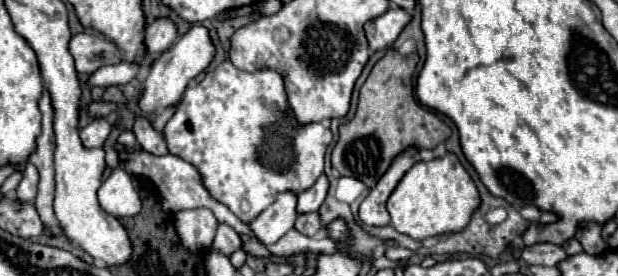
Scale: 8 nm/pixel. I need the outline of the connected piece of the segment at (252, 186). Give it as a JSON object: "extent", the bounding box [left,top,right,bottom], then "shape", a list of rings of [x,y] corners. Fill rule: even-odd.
{"extent":[162,60,332,224],"shape":[[[226,60],[214,70],[208,70],[198,84],[186,88],[174,116],[168,120],[162,132],[168,152],[190,162],[198,170],[208,194],[216,202],[224,204],[244,224],[250,224],[262,210],[266,210],[278,194],[300,194],[314,186],[324,170],[326,148],[332,142],[332,132],[328,126],[322,122],[300,124],[290,110],[280,110],[278,104],[286,104],[282,74],[270,68],[246,72]]]}

